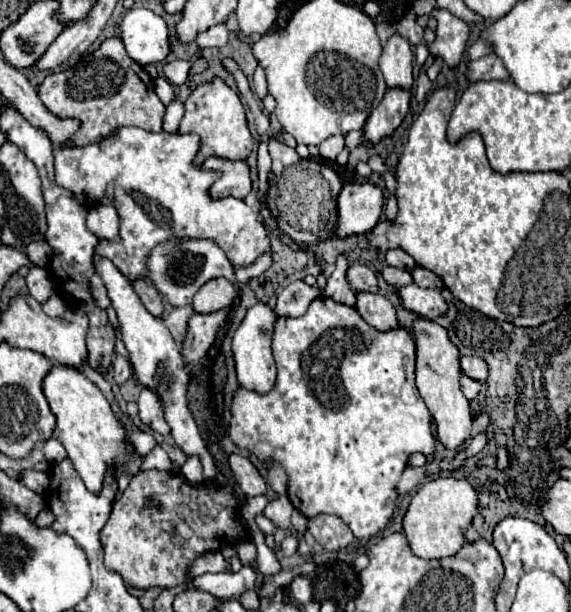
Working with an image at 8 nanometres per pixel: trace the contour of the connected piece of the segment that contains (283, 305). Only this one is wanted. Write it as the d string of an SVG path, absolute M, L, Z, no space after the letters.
M294 281L278 295L274 309L276 317L300 317L316 297L320 297L318 287L308 287L304 281Z

